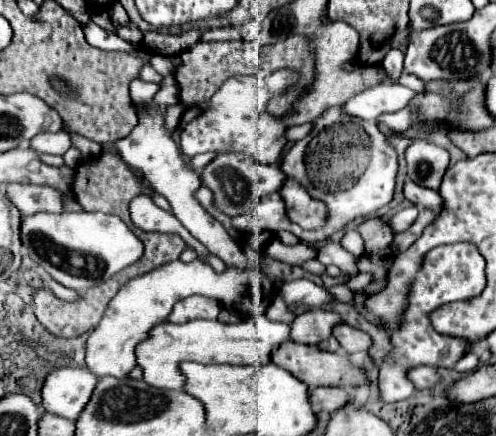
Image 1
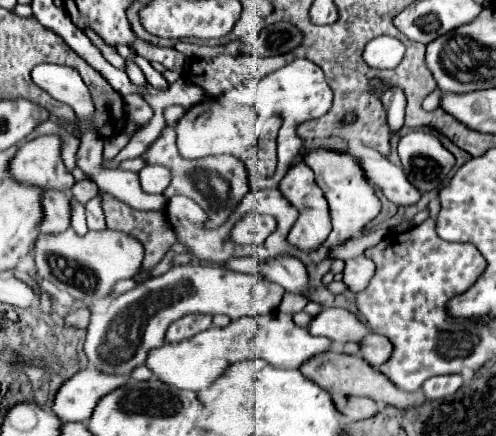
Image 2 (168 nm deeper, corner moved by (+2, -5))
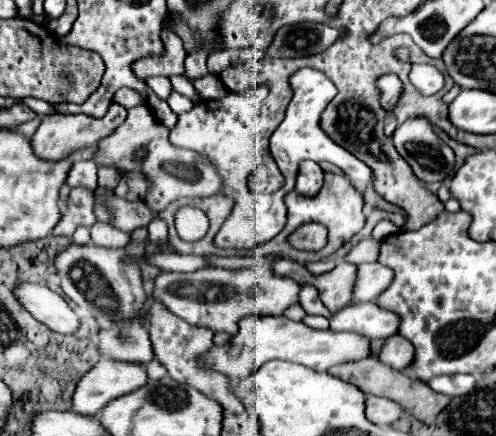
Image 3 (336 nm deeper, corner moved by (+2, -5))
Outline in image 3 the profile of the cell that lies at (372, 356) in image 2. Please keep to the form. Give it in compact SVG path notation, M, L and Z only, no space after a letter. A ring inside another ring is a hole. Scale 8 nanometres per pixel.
M394 334L394 336L384 340L384 346L382 346L380 354L378 354L378 360L382 364L388 364L390 368L404 370L412 362L412 356L414 356L412 344L408 340L404 340L402 336Z

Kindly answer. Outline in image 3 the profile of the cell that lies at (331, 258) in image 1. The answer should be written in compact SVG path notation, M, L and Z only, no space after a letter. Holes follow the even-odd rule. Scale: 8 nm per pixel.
M378 262L360 264L358 272L356 272L354 288L352 288L352 300L354 302L372 302L384 288L388 288L390 282L392 282L390 268L378 264Z

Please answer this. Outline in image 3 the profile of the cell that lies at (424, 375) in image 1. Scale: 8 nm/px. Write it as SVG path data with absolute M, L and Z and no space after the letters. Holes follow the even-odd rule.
M456 374L456 376L438 376L428 382L436 392L446 394L446 396L462 396L472 392L474 388L474 376L466 374Z

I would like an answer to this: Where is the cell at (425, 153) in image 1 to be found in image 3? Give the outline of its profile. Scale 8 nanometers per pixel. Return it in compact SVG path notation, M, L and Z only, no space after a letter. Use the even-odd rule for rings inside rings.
M412 118L412 120L406 120L404 124L400 124L396 128L396 132L392 134L392 142L394 142L398 154L412 168L414 176L424 184L442 182L454 170L454 152L452 152L452 148L436 136L436 132L432 130L432 124L424 118Z

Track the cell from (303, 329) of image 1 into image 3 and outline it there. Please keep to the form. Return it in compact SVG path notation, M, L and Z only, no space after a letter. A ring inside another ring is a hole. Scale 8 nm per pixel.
M374 302L348 304L330 316L330 330L354 332L370 340L380 340L396 334L398 316L394 312L378 308Z

